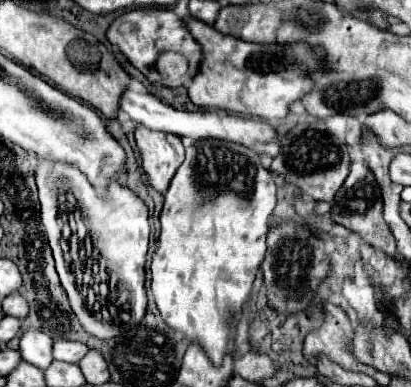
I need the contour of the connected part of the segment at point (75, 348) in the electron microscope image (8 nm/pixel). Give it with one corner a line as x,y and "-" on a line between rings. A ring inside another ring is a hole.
56,341
54,343
54,359
64,361
64,363
78,363
84,355
88,353
88,347
84,343
76,341

